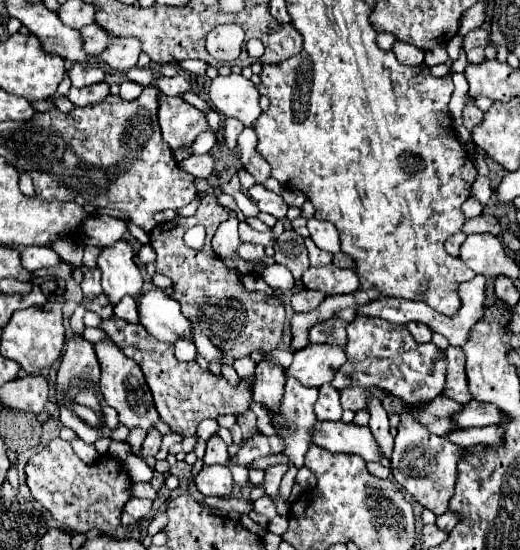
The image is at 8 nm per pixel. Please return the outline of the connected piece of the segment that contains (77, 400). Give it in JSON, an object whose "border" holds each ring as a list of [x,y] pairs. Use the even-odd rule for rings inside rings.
{"border":[[[83,337],[69,339],[65,343],[61,367],[55,379],[57,403],[61,411],[61,423],[69,425],[79,435],[79,439],[83,439],[87,445],[95,445],[95,441],[101,437],[111,437],[111,433],[119,427],[117,411],[103,401],[103,395],[99,391],[99,375],[101,375],[101,367],[99,367],[99,361],[95,359],[93,343],[85,341]],[[79,383],[85,383],[83,387],[93,387],[93,393],[89,389],[79,391]]]}

